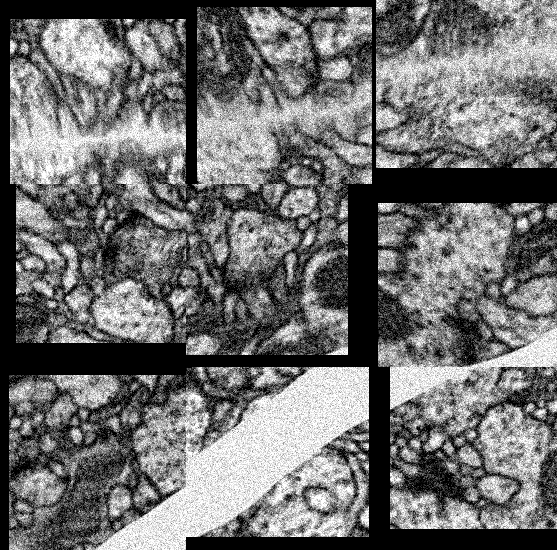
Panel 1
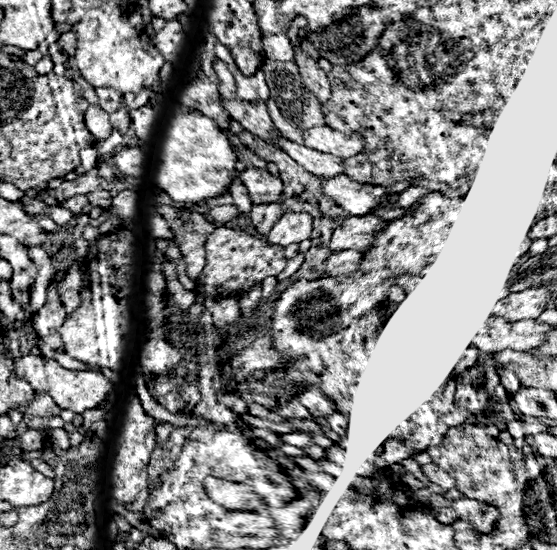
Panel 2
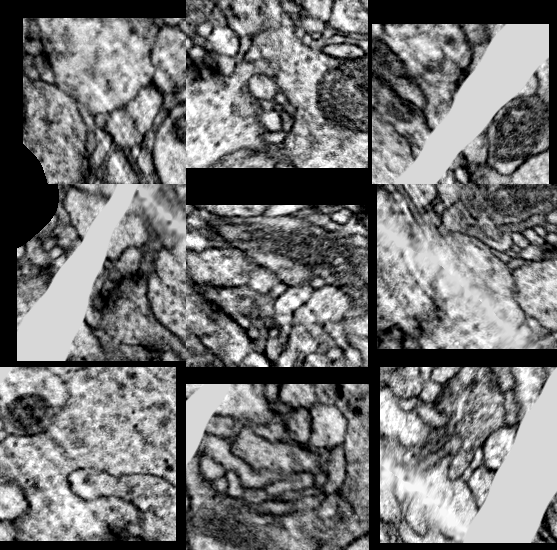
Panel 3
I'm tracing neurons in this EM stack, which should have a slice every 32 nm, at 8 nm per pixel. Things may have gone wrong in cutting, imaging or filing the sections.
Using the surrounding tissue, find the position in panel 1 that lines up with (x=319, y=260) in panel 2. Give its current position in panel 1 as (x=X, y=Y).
(x=331, y=231)

